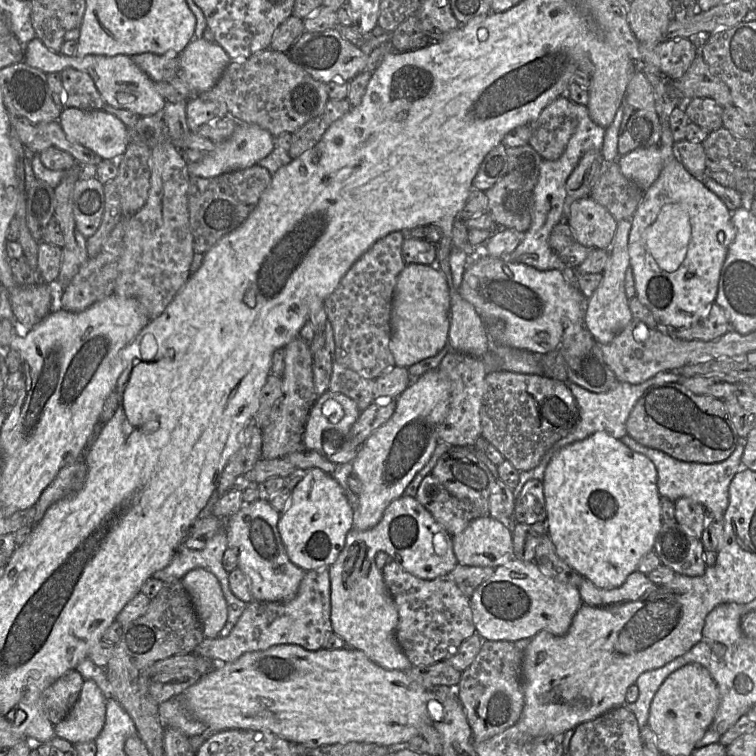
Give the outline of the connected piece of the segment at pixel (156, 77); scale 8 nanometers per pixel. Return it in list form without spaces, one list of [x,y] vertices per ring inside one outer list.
[[[146,52],[130,57],[155,83],[179,75],[179,54],[176,52],[168,52],[163,55]]]

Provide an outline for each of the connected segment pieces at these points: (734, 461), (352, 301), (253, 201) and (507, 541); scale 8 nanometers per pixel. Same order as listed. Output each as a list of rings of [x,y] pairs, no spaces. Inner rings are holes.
[[[626,434],[620,438],[631,450],[648,457],[657,470],[657,487],[660,496],[675,502],[681,497],[688,497],[702,504],[713,518],[724,518],[729,502],[729,485],[736,473],[742,468],[741,458],[744,452],[745,442],[738,436],[737,447],[724,461],[713,464],[684,462],[669,456],[668,454],[645,447]]]
[[[395,231],[377,240],[347,271],[334,292],[323,302],[331,323],[335,354],[333,361],[375,380],[394,367],[389,349],[390,315],[397,278],[406,264],[402,258],[404,235]]]
[[[258,164],[212,178],[190,177],[188,209],[194,252],[205,254],[222,237],[240,227],[257,206],[271,180],[269,171]]]
[[[490,515],[474,519],[452,542],[461,565],[496,568],[514,559],[512,532]]]

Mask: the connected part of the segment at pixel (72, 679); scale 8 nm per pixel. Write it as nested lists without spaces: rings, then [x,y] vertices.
[[[71,669],[43,691],[43,708],[54,726],[69,714],[79,698],[83,683],[82,675]]]

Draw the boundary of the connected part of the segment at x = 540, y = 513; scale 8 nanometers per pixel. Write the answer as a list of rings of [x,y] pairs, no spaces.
[[[530,479],[515,498],[514,519],[517,523],[534,524],[547,519],[543,481]]]

